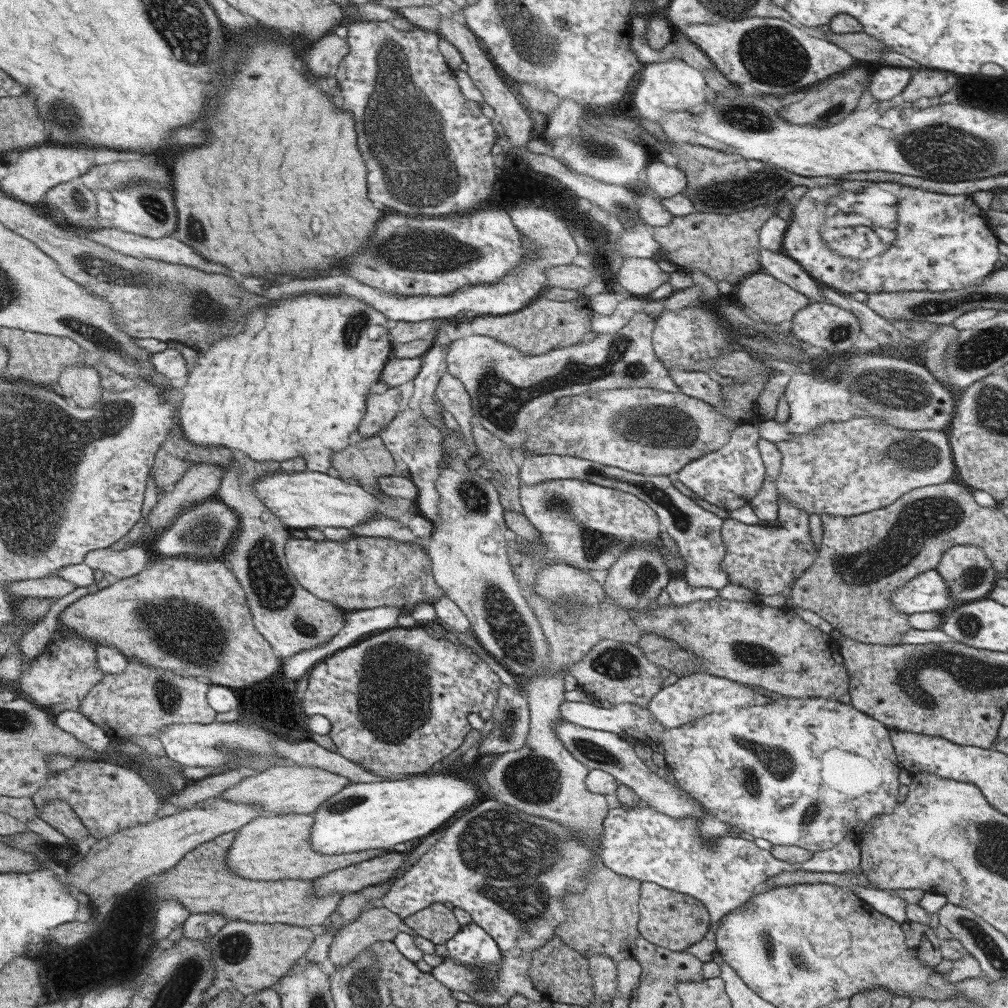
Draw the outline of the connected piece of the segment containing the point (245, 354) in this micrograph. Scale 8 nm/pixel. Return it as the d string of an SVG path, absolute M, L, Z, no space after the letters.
M303 294L297 298L281 298L273 300L269 308L251 308L249 314L245 314L243 332L237 336L225 336L217 340L209 350L199 350L195 356L195 364L191 366L191 372L187 374L187 386L183 386L183 402L181 402L181 424L185 430L185 436L195 444L219 444L227 446L233 452L245 452L251 460L263 462L263 460L277 460L283 464L285 460L303 456L305 470L309 472L333 472L333 454L341 452L351 446L351 442L357 436L359 422L365 414L365 400L367 400L367 388L377 380L379 372L383 370L383 364L387 362L389 354L389 342L387 342L387 320L383 320L383 312L375 310L367 302L355 298L355 296L313 296Z

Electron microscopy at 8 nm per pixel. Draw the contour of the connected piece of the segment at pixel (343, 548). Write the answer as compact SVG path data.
M351 536L351 540L311 540L299 538L287 542L287 564L299 584L313 596L331 602L341 612L359 612L371 608L395 608L399 616L409 616L415 606L429 604L435 606L443 596L443 590L431 582L431 564L427 550L417 540L395 540L387 536Z

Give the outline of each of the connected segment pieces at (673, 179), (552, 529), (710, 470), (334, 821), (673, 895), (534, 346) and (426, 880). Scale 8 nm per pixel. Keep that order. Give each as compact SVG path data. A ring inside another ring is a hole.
M659 160L649 162L645 172L645 184L647 190L651 190L659 198L671 198L675 194L681 194L687 186L683 170L675 166L665 166Z
M543 480L543 482L539 482L539 484L525 484L525 482L519 482L519 502L521 502L521 514L533 524L533 528L537 528L537 530L541 532L541 542L543 542L541 546L533 546L533 544L523 542L523 544L527 546L527 552L529 552L529 554L539 554L539 558L543 556L545 560L551 560L551 562L561 562L561 564L571 566L571 568L577 568L577 570L609 570L611 564L615 564L615 560L619 560L619 554L627 552L627 548L633 548L635 544L641 544L641 542L645 542L645 540L657 540L657 546L661 546L661 540L659 540L659 516L655 516L655 510L653 510L649 504L645 504L643 500L639 500L637 496L627 494L627 492L619 492L619 490L615 490L615 488L603 488L603 486L599 486L599 484L589 484L589 482L585 482L585 480Z
M735 426L735 430L731 432L731 440L711 452L701 456L699 460L689 462L685 468L681 468L677 472L677 480L687 486L695 496L699 496L701 500L715 504L717 508L729 512L735 510L739 506L745 506L749 498L753 498L753 494L759 490L761 480L763 480L763 464L759 460L757 448L755 448L755 440L759 440L761 426Z
M411 774L411 778L405 780L393 780L393 782L359 782L347 786L339 796L333 800L327 800L317 812L315 812L315 838L313 846L315 850L323 854L345 854L345 852L361 852L371 848L393 848L399 846L399 842L407 842L419 836L431 836L433 830L449 822L459 810L469 808L477 800L477 790L471 782L465 782L455 776L447 774Z
M641 882L641 898L639 898L639 922L637 922L637 932L641 934L643 940L667 948L667 950L685 950L691 944L699 942L707 928L711 926L711 916L707 908L693 896L679 894L667 888L661 888L659 884L653 882Z
M539 296L535 300L531 300L523 310L515 312L515 314L505 314L505 316L479 316L479 318L471 318L469 324L471 324L471 330L475 336L489 336L489 338L495 338L495 340L501 340L505 344L513 344L515 348L523 350L523 354L531 354L531 356L537 356L537 354L545 354L549 350L555 350L555 348L565 348L567 344L575 344L583 338L587 338L591 334L591 316L589 312L595 312L589 308L589 300L585 296L577 298L577 300L571 300L571 302L551 302L547 300L545 296Z
M485 800L479 806L471 808L469 812L461 814L453 824L449 824L447 830L441 832L441 838L415 864L411 864L401 878L391 880L389 882L391 886L379 904L381 908L387 908L401 920L427 908L433 902L441 902L441 904L451 902L455 908L469 912L471 924L477 924L479 928L483 928L497 942L503 954L503 964L499 968L499 980L497 980L495 992L489 992L489 994L477 992L473 986L473 980L477 978L477 974L467 970L461 964L453 964L447 960L443 960L439 966L431 970L435 980L443 982L451 992L453 990L465 992L479 1004L507 1004L509 998L515 994L521 994L531 1002L537 1002L541 1000L541 994L531 988L525 976L527 964L529 964L529 952L545 944L547 940L551 940L555 936L555 928L565 920L565 914L559 910L559 904L563 902L563 896L567 892L583 890L581 874L589 866L587 864L589 856L591 856L591 850L579 844L575 838L571 838L563 828L559 828L557 822L529 816L497 800Z

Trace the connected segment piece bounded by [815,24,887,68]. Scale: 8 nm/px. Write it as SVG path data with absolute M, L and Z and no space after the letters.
M827 24L823 26L815 26L817 30L821 30L825 34L825 40L839 46L841 50L849 52L855 60L865 60L869 62L873 68L879 66L879 52L887 50L885 44L881 44L875 38L869 38L869 34L863 32L851 32L851 34L839 34L839 32L831 32Z

